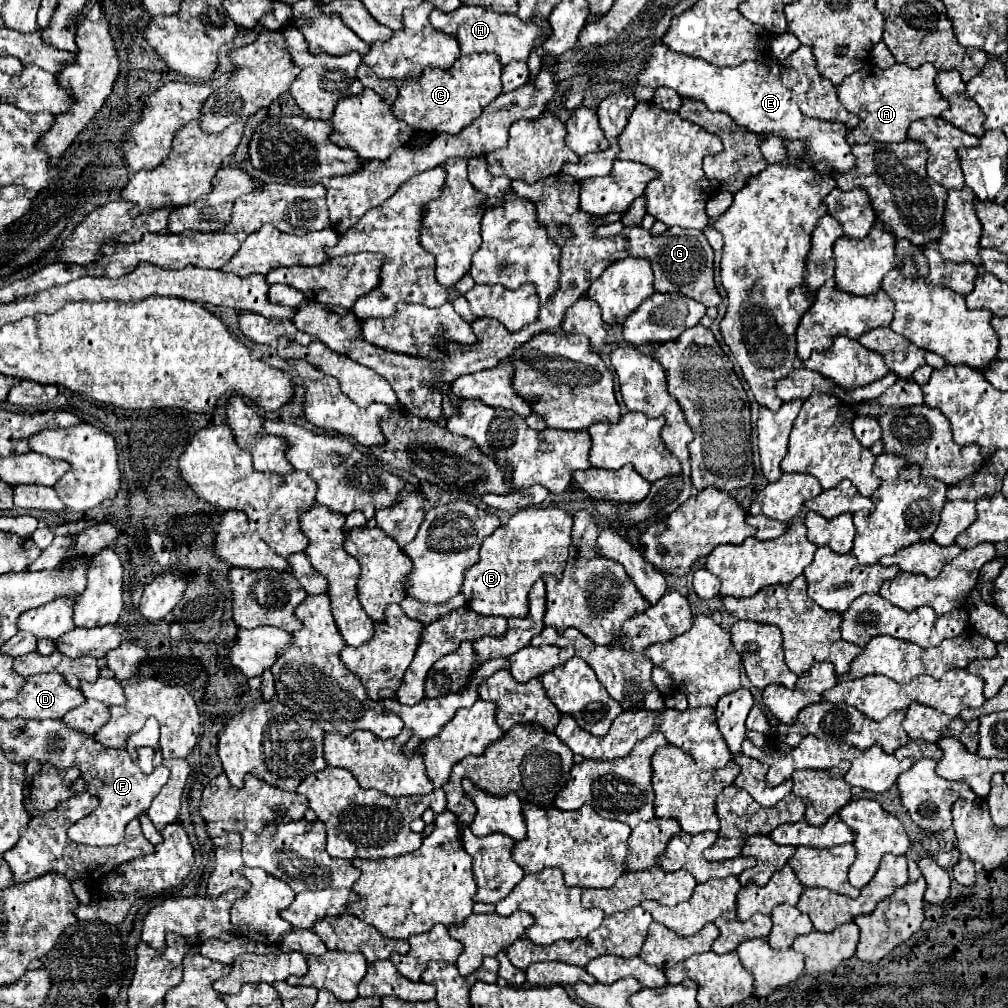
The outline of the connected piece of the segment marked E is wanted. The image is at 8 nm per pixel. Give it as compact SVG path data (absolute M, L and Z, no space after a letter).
M654 44L648 58L644 60L644 70L636 76L636 84L650 88L672 88L682 98L700 100L712 112L730 114L738 126L748 128L764 136L760 144L762 156L768 164L778 164L788 160L786 142L800 140L806 146L804 160L816 164L826 162L832 172L848 172L854 168L856 160L852 148L846 142L846 126L840 122L822 122L816 118L806 118L798 108L798 96L780 82L780 68L770 56L762 56L754 62L744 62L740 66L716 68L700 58L684 56L672 52L664 44Z

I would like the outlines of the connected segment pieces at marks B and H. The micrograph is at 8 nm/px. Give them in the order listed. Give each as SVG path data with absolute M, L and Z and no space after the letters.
M526 508L516 512L504 526L496 528L492 536L488 536L480 548L480 560L468 568L464 574L462 594L466 596L468 608L472 608L478 614L484 616L504 616L504 618L522 618L528 614L528 592L532 584L544 576L552 574L556 578L562 576L562 570L566 566L568 546L570 546L570 530L572 530L572 518L568 512L558 508Z
M460 6L456 12L452 14L444 14L434 10L430 14L430 24L432 28L452 34L458 44L462 54L472 54L472 52L492 52L500 58L500 62L506 66L512 60L528 60L530 50L534 46L540 46L548 36L550 36L550 28L546 20L520 20L514 14L498 14L492 10L484 10L480 6Z

